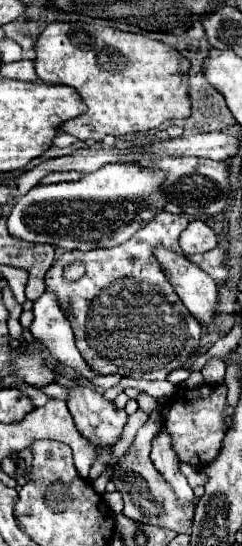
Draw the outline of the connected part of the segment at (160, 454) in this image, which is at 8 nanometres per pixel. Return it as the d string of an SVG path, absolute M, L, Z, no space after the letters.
M165 430L159 432L159 436L153 440L153 450L151 450L151 460L153 466L161 472L161 476L169 482L169 486L175 490L177 502L179 504L195 504L195 494L193 488L189 486L187 478L179 472L179 458L171 450L171 438Z

